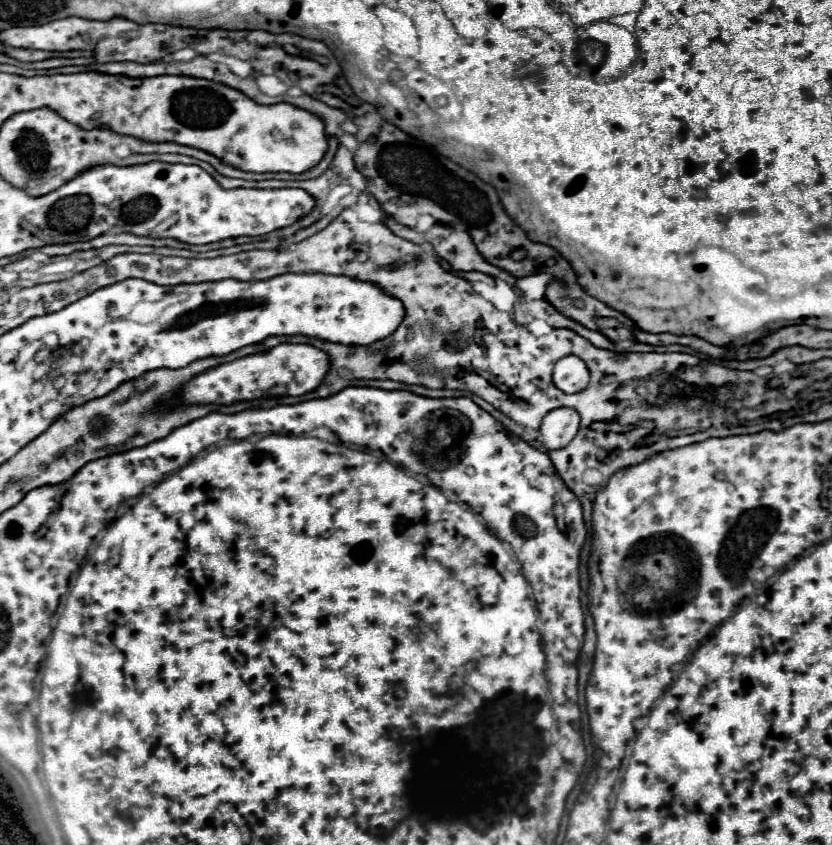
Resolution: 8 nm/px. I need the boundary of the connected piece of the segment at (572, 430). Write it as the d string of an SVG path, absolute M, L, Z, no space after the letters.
M560 407L556 411L550 411L540 425L542 445L550 451L562 449L576 436L579 427L580 416L576 411L572 411L568 407Z

